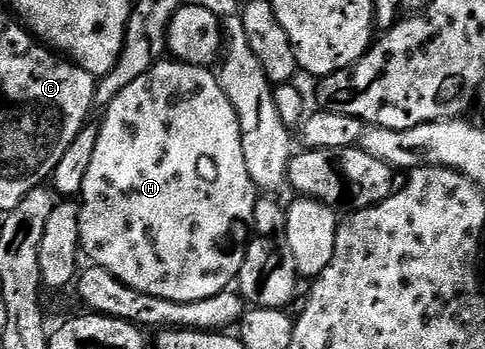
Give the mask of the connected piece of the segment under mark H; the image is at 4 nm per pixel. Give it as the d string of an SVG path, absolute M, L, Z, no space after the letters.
M163 58L148 70L136 82L131 82L110 104L105 105L106 117L98 124L96 151L88 165L88 174L84 174L84 186L80 197L80 236L81 251L91 265L108 270L120 282L152 294L156 298L168 298L172 302L196 302L212 298L227 291L237 281L240 266L244 262L246 246L252 236L252 225L255 223L254 211L260 199L260 189L252 182L248 166L244 162L244 146L240 134L240 122L228 94L224 94L222 83L209 67L201 64L184 64L181 60Z

